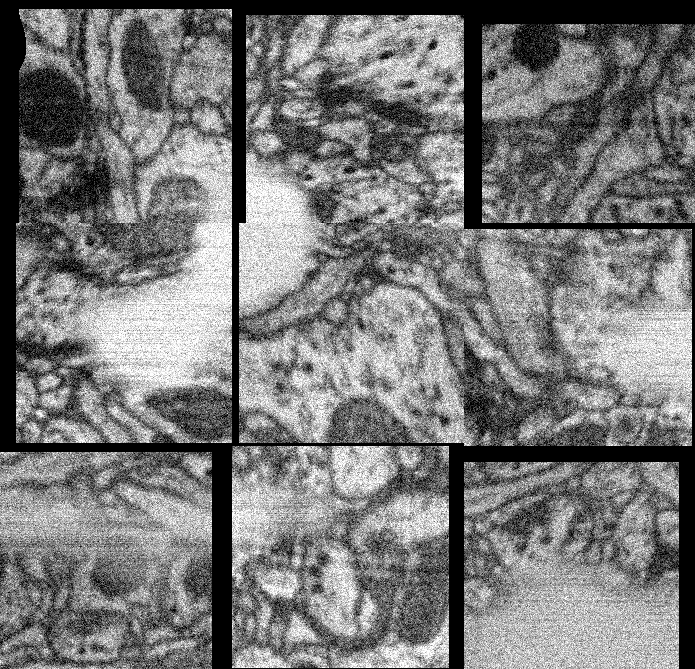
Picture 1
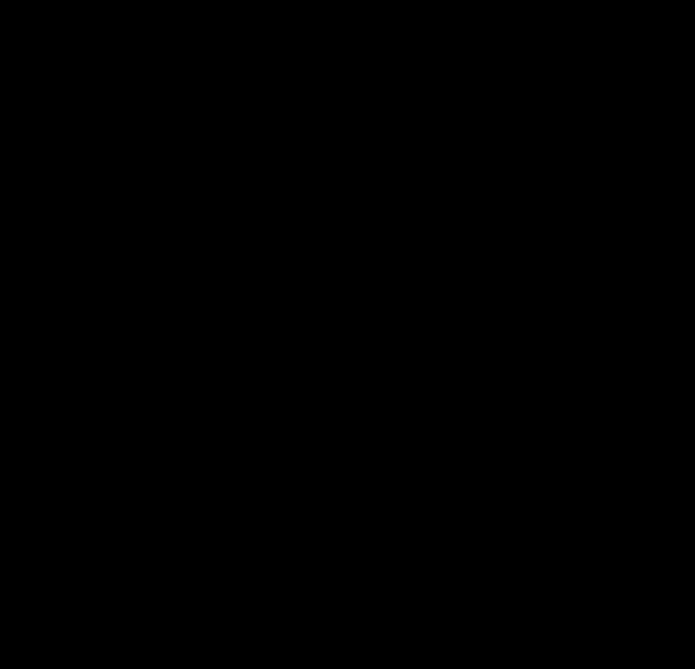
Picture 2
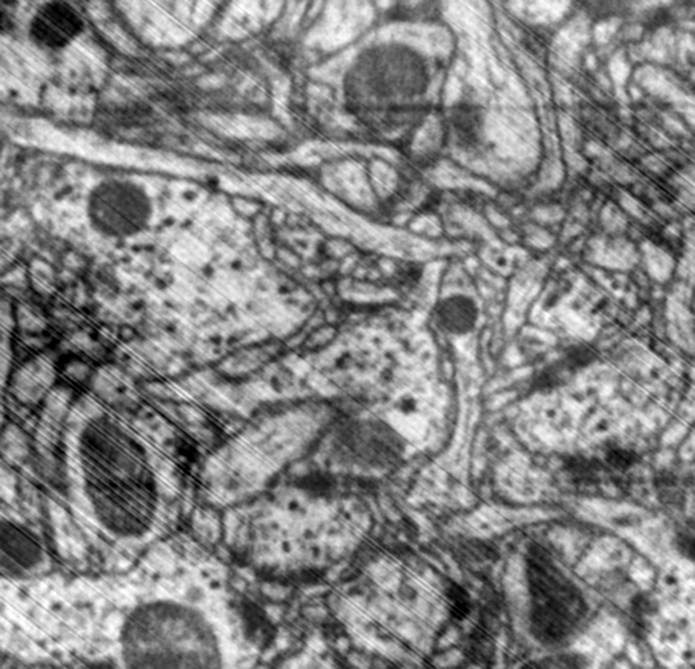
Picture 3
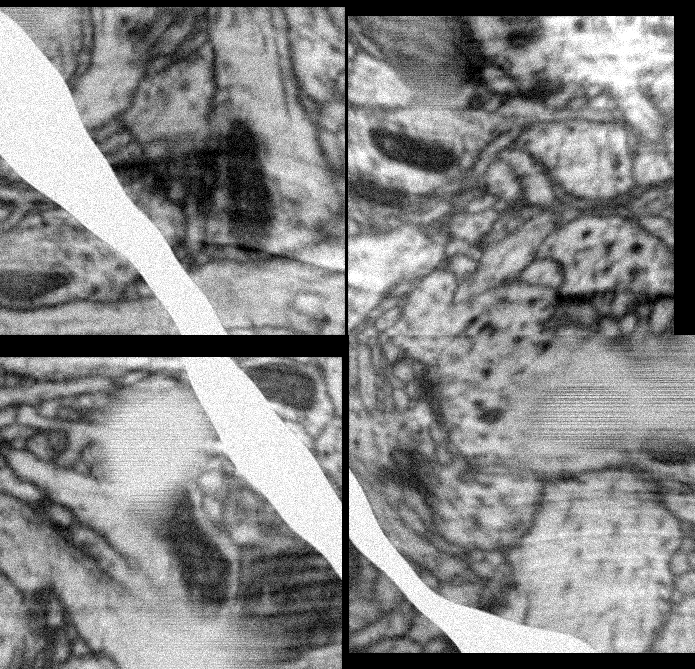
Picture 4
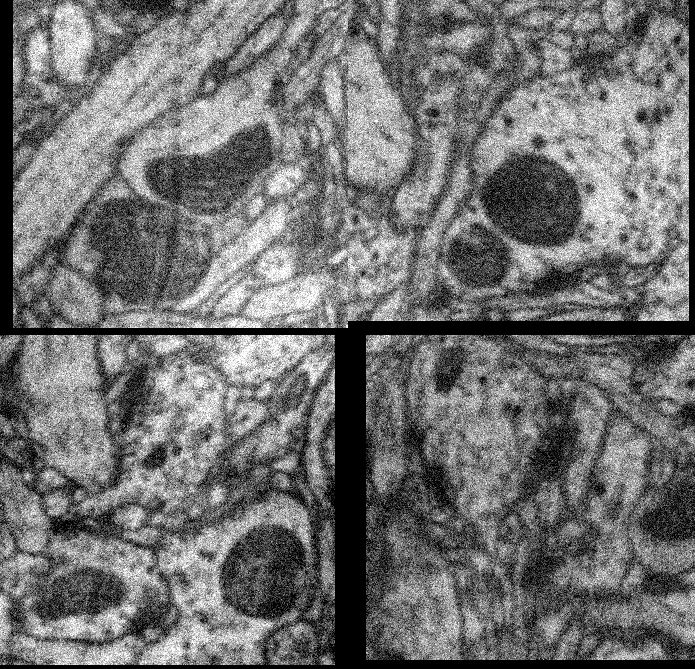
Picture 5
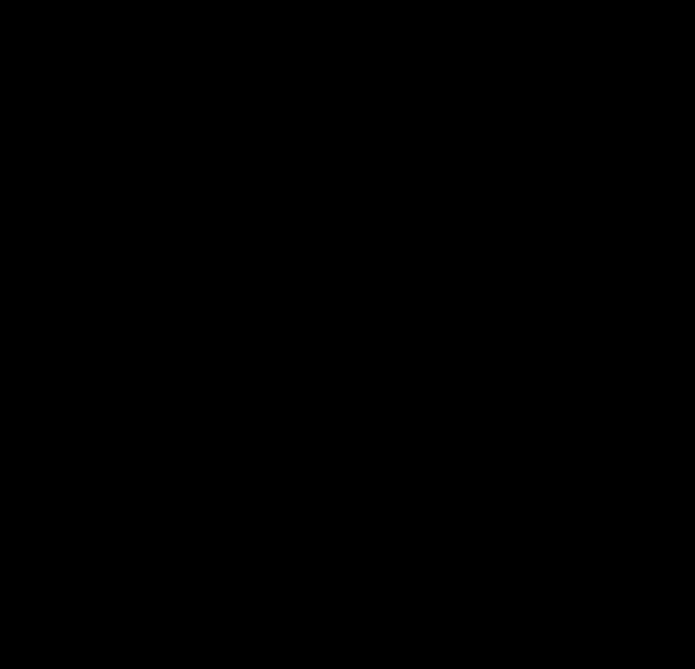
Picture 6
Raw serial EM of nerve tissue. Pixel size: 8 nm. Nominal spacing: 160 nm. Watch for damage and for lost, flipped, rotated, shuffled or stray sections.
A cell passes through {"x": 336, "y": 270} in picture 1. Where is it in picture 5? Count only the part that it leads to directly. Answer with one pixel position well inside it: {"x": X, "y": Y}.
{"x": 22, "y": 505}

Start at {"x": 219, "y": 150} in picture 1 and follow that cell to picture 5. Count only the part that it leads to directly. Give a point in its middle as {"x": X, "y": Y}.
{"x": 231, "y": 583}

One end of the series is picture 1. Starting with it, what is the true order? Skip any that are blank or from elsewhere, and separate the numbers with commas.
1, 3, 5, 4

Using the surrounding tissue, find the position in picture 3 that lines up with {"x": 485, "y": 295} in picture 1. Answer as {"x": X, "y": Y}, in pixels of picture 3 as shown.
{"x": 495, "y": 528}

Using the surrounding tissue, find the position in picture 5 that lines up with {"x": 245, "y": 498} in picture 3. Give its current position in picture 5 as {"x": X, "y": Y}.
{"x": 127, "y": 474}

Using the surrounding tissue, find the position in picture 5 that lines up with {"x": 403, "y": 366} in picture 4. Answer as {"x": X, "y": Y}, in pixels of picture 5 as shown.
{"x": 628, "y": 37}

